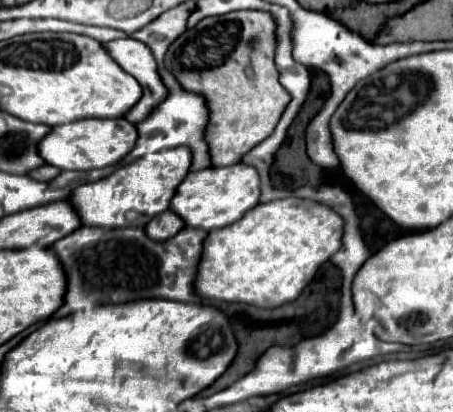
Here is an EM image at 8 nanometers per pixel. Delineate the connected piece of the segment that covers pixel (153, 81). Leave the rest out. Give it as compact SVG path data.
M134 38L112 40L104 44L104 48L118 64L122 64L122 70L132 74L144 88L144 96L140 98L140 102L126 114L126 120L138 124L168 96L168 88L164 86L158 74L156 58L152 56L152 50L144 42Z

